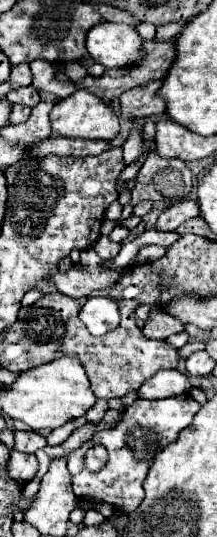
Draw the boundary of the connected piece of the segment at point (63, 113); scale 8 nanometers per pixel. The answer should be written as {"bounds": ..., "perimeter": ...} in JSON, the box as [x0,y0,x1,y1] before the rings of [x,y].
{"bounds":[49,90,119,140],"perimeter":[[[75,90],[71,96],[59,100],[49,114],[53,134],[65,138],[85,138],[85,140],[113,140],[119,134],[119,118],[111,106],[107,106],[99,96],[87,90]]]}

